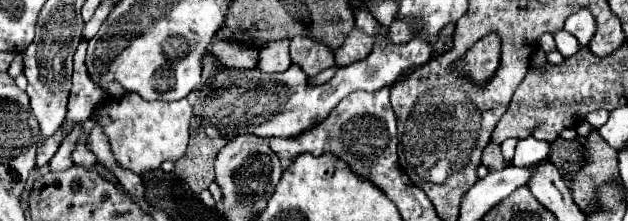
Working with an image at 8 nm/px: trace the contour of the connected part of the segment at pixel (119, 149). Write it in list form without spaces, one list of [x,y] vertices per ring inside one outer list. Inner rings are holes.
[[[129,94],[119,100],[105,100],[93,112],[93,118],[83,122],[85,134],[81,136],[81,140],[73,152],[73,162],[77,166],[89,168],[89,170],[97,162],[85,144],[87,134],[93,128],[93,120],[97,120],[103,126],[103,132],[107,134],[111,148],[115,152],[115,158],[121,166],[131,168],[135,174],[141,174],[147,170],[157,170],[161,166],[161,162],[165,162],[165,160],[175,162],[185,154],[191,118],[193,118],[193,108],[187,102],[187,98],[181,98],[177,102],[145,102],[137,94]]]

